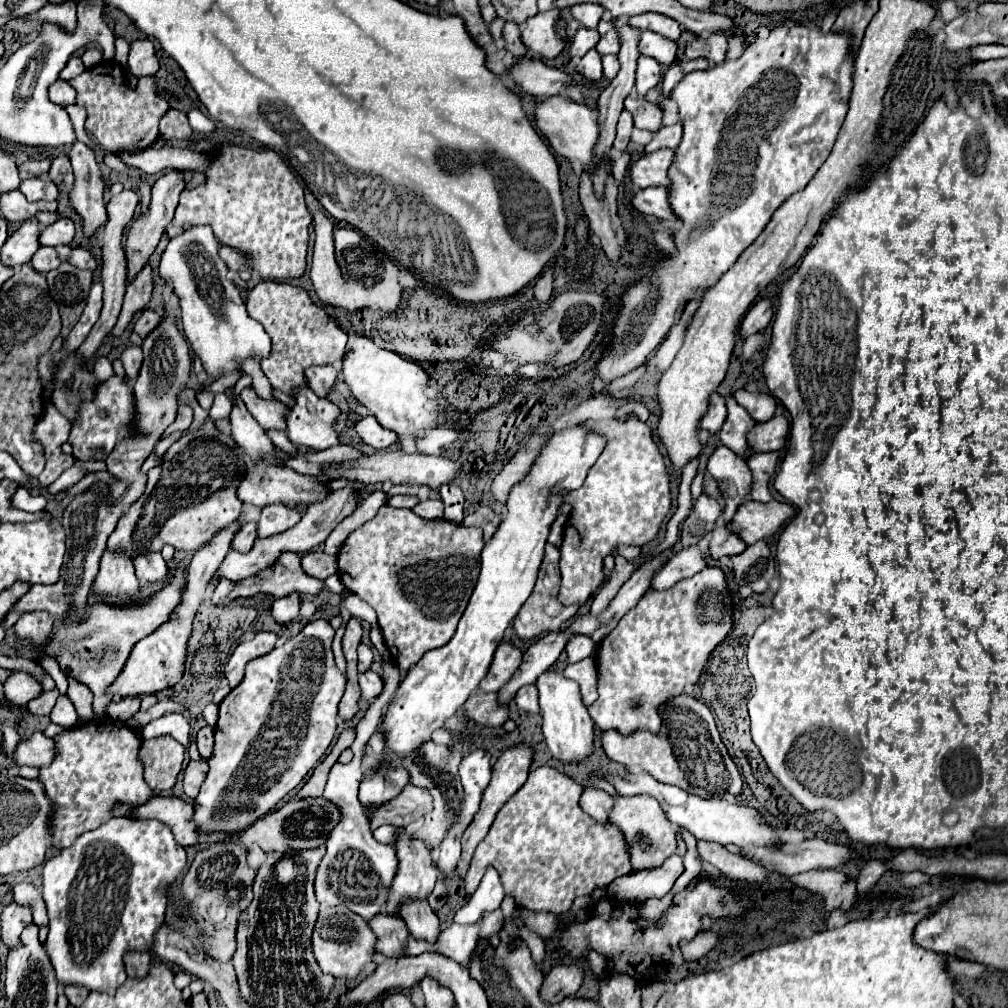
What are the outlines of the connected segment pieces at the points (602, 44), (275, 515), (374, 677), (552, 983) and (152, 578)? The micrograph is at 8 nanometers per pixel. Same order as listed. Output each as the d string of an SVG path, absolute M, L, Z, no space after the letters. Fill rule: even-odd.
M601 20L599 26L597 26L597 30L599 30L601 40L599 40L599 44L595 46L595 50L597 50L601 56L605 56L605 54L617 54L619 48L621 48L621 40L619 40L619 34L617 34L613 22Z
M273 504L261 510L259 518L259 538L269 538L293 528L301 520L301 514L295 508Z
M367 670L367 672L359 674L359 686L361 686L361 698L363 700L373 700L373 698L377 698L381 694L383 680L373 670Z
M555 966L541 984L541 998L549 1004L557 1004L567 996L573 996L583 982L583 970L577 966Z
M159 552L133 556L133 566L135 566L135 576L143 582L163 582L169 578L167 564Z

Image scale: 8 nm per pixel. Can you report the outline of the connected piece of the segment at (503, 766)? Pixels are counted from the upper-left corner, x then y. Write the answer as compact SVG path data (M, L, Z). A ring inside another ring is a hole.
M517 744L517 746L509 748L509 750L505 750L505 752L499 756L499 760L495 762L495 766L493 766L493 778L491 778L491 782L489 782L489 786L487 786L487 790L485 790L485 794L483 794L481 808L479 808L479 812L475 814L471 826L465 830L465 834L463 834L463 838L461 838L463 854L461 854L459 862L457 862L457 874L459 874L459 878L463 878L463 876L467 874L471 856L473 856L477 844L479 844L479 842L485 838L485 834L489 832L489 828L491 828L491 824L493 824L495 814L499 812L499 808L501 808L501 806L513 796L513 792L527 780L529 766L531 766L531 762L533 762L533 754L535 754L535 752L533 752L533 748L531 748L529 744Z

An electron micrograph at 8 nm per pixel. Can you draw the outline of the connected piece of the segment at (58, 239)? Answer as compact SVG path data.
M59 218L51 226L45 226L41 230L41 246L59 246L59 244L71 244L75 234L75 224L69 218Z

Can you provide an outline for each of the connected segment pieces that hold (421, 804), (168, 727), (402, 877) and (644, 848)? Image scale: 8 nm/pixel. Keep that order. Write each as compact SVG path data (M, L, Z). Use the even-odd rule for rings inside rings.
M407 784L399 796L393 800L381 804L381 806L369 806L365 808L371 828L379 828L381 824L391 826L407 826L415 822L417 818L425 816L431 810L431 796L427 790L417 788L413 784Z
M165 714L165 716L149 722L143 728L143 738L149 740L149 738L169 734L187 748L189 746L189 730L191 730L191 726L183 714Z
M399 828L393 848L397 852L399 866L397 866L397 876L393 878L393 888L389 888L387 912L397 916L397 906L403 900L409 898L427 900L429 892L435 886L439 870L425 842L409 836L405 828Z
M637 794L637 796L619 796L619 798L615 798L613 810L609 812L609 822L617 824L623 830L625 840L629 844L633 870L657 868L657 866L663 864L665 858L669 858L675 852L675 846L677 846L675 830L673 830L671 822L667 820L667 816L663 814L657 800L653 800L651 796Z

